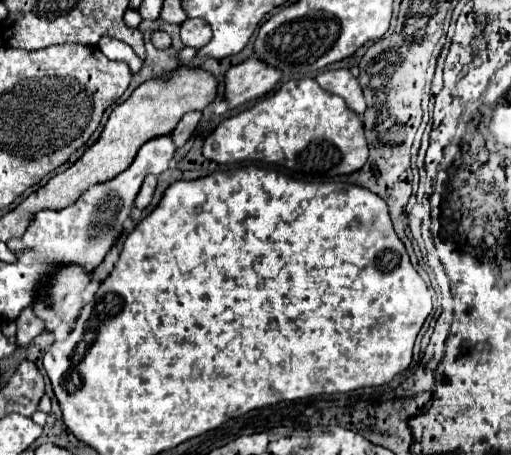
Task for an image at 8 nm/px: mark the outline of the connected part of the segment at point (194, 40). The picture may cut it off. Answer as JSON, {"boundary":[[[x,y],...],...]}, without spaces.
{"boundary":[[[186,20],[182,24],[182,30],[180,30],[180,36],[182,36],[182,42],[184,46],[194,46],[194,48],[202,48],[210,42],[212,38],[212,30],[208,26],[208,22],[204,20]]]}

